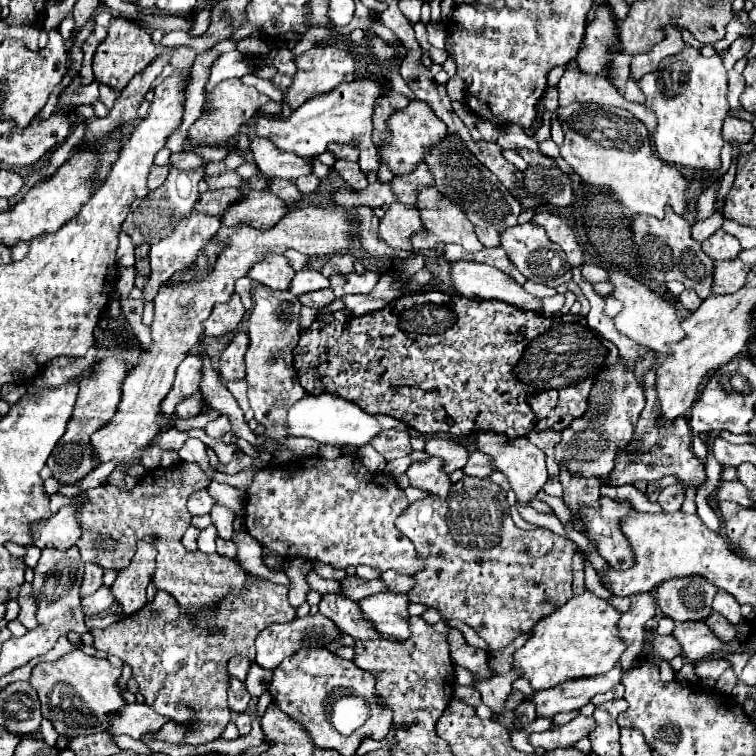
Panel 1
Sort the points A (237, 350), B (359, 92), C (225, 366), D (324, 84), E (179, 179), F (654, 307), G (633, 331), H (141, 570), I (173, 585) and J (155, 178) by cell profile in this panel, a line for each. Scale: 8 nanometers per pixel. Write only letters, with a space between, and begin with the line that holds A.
A C
B
D
E
F G
H
I
J

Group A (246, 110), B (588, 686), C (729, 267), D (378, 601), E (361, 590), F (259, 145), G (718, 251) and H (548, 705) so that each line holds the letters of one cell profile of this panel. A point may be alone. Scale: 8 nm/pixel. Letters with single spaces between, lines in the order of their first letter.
A
B H
C
D
E
F
G

